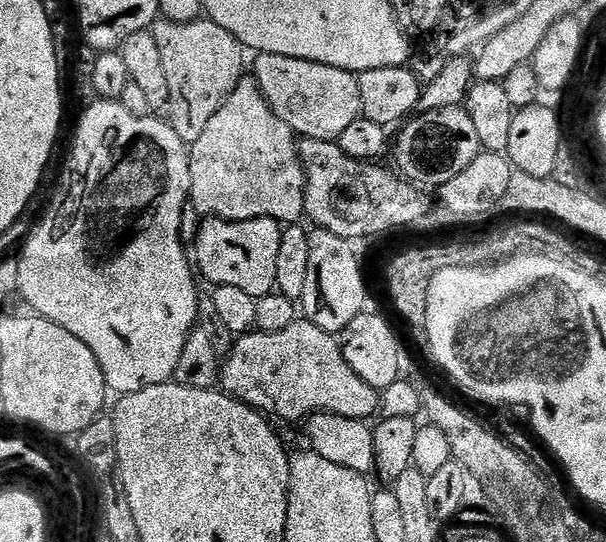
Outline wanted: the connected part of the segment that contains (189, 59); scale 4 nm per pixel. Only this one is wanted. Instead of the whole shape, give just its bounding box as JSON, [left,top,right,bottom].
[152,19,244,143]

